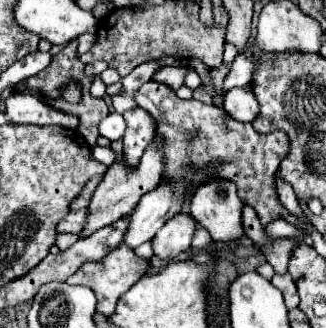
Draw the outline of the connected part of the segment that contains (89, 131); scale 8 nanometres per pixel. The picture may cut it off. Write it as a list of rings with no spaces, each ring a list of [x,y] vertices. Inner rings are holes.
[[[86,81],[82,85],[82,101],[78,105],[68,105],[68,103],[62,103],[62,111],[66,113],[72,113],[80,119],[80,127],[78,127],[78,133],[86,139],[86,143],[90,147],[96,145],[96,137],[98,137],[98,123],[102,117],[106,117],[110,111],[108,111],[108,105],[104,99],[96,99],[90,95],[90,81]]]

